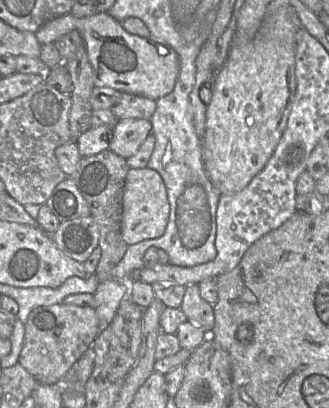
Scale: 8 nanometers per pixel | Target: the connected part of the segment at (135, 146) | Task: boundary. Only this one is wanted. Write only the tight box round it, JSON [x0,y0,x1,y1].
[109,119,152,159]

